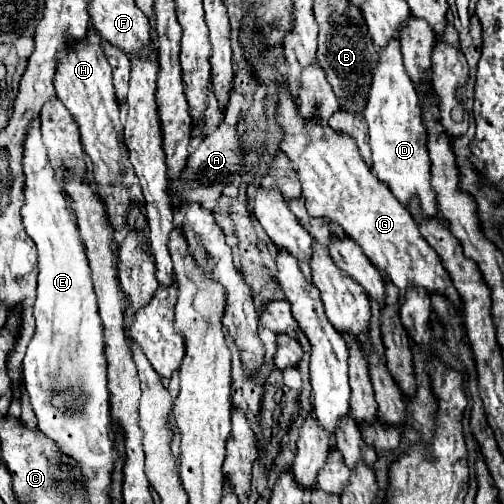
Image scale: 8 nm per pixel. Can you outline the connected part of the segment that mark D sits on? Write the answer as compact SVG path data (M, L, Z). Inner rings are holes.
M392 38L384 48L378 48L378 62L372 68L372 88L368 92L364 118L370 128L374 174L388 184L390 192L402 204L408 204L412 196L418 196L424 214L438 216L440 212L438 212L436 196L430 186L430 158L426 148L426 128L422 124L422 112L420 112L416 88L408 78L408 72L402 62L398 38Z

